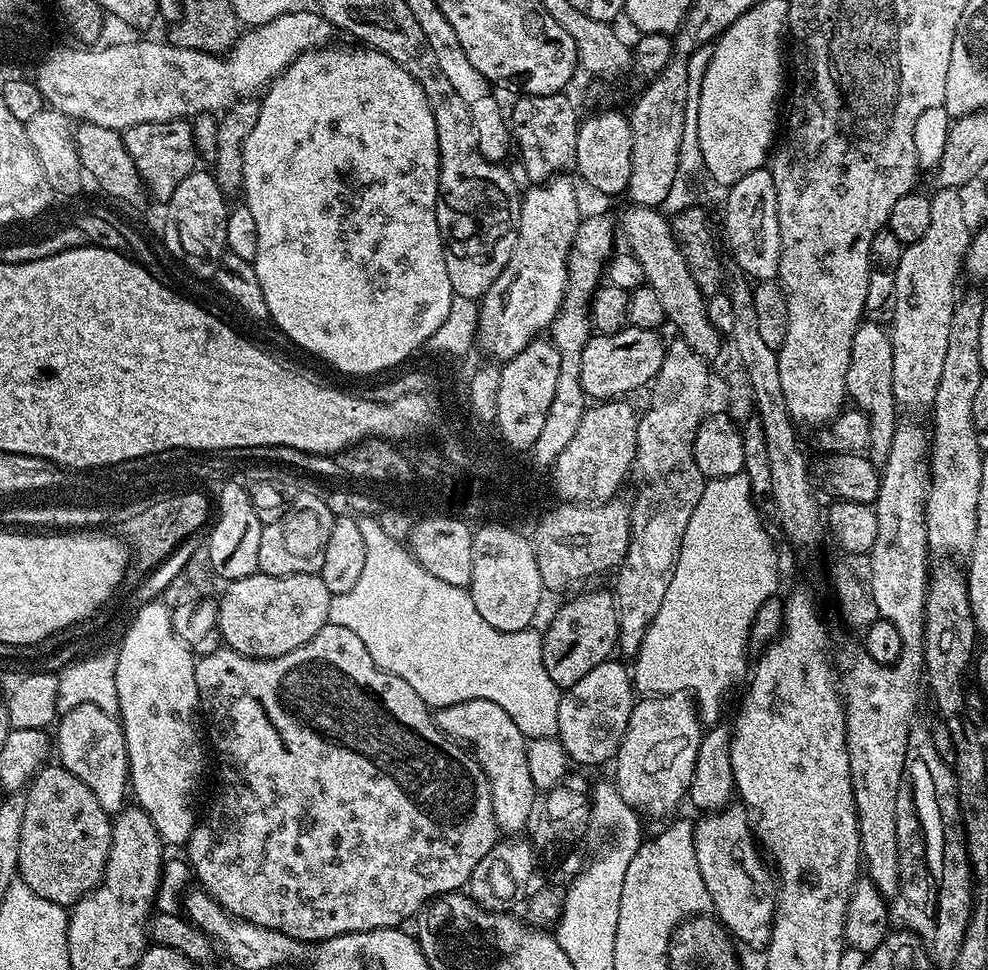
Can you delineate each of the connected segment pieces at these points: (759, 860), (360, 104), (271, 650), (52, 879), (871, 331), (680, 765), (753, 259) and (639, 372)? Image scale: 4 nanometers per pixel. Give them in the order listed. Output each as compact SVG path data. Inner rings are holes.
M727 806L720 811L701 815L700 818L700 821L698 819L695 821L692 833L694 854L698 860L698 870L702 872L702 882L706 882L706 890L710 890L715 915L737 941L740 939L742 943L749 944L752 948L763 949L772 934L772 921L776 919L778 896L774 891L773 873L758 847L758 841L752 831L748 813L743 807Z
M325 46L322 48L311 48L309 52L304 52L292 63L288 69L271 84L268 85L260 100L258 110L258 122L254 122L254 130L250 130L250 138L244 140L244 153L242 154L242 170L244 171L244 183L242 185L243 203L250 210L258 229L258 254L255 258L256 273L258 282L262 285L262 298L266 298L268 315L271 323L276 323L294 343L300 348L305 348L312 356L317 356L320 360L325 360L328 364L333 364L340 372L345 372L348 376L372 376L375 372L384 372L387 368L392 368L395 364L400 364L411 352L416 352L419 348L423 349L428 340L442 326L446 320L446 314L450 312L450 302L452 301L452 287L450 278L446 278L446 262L444 261L444 243L440 237L440 231L436 225L436 191L438 190L438 170L440 169L440 159L438 158L438 142L434 134L434 116L430 114L430 108L425 100L424 91L398 62L394 62L386 54L382 54L377 48L367 46L352 46L356 48L332 48Z
M258 570L253 576L231 581L225 588L228 589L225 590L224 597L218 600L219 639L243 656L269 660L282 654L290 654L290 650L298 650L298 646L310 642L310 638L314 638L314 634L318 634L318 630L329 623L333 594L326 590L326 582L322 582L320 575L315 572L271 576Z
M48 766L41 768L26 788L26 815L22 817L18 876L19 879L26 882L26 886L30 886L30 890L34 890L34 894L68 906L82 899L98 883L97 873L72 872L72 840L68 836L76 836L76 840L80 844L84 844L88 840L89 866L96 870L103 869L104 861L108 859L108 848L112 845L112 820L109 813L104 812L102 806L98 806L98 798L94 798L94 794L86 787L86 782L76 780L74 774L65 772L59 767L50 768ZM56 827L60 827L60 832L64 836L52 836L56 832Z
M861 322L850 350L850 370L846 370L848 400L868 416L870 438L866 455L873 464L883 466L890 454L897 424L898 407L894 396L894 350L889 329L880 324Z
M691 695L639 699L632 707L629 724L612 762L612 782L622 800L644 818L660 818L674 811L687 797L703 735L702 723Z
M767 167L738 178L727 189L728 201L724 204L724 236L728 239L728 248L736 259L745 277L756 282L772 282L777 279L780 270L780 227L778 226L778 198L774 190L774 178Z
M625 326L618 332L611 334L596 334L586 342L580 354L580 365L578 366L578 378L584 391L585 397L596 402L615 400L627 397L627 392L636 392L655 381L658 370L664 361L666 351L665 341L660 341L659 331L650 328L633 328Z

